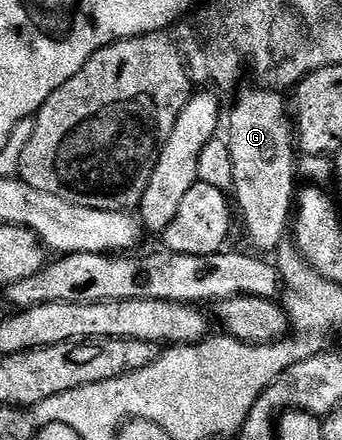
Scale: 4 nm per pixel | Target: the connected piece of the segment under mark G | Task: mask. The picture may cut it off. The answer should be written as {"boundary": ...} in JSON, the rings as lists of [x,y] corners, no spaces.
{"boundary":[[[253,85],[250,91],[245,91],[233,103],[233,108],[227,111],[227,127],[229,135],[227,142],[230,151],[230,161],[233,166],[232,194],[237,194],[235,207],[241,210],[241,219],[245,222],[245,231],[249,239],[258,247],[258,252],[273,253],[277,246],[286,238],[285,230],[290,230],[291,216],[295,211],[295,187],[293,182],[299,179],[299,159],[293,156],[295,151],[295,123],[291,118],[291,107],[280,90],[262,89]]]}

